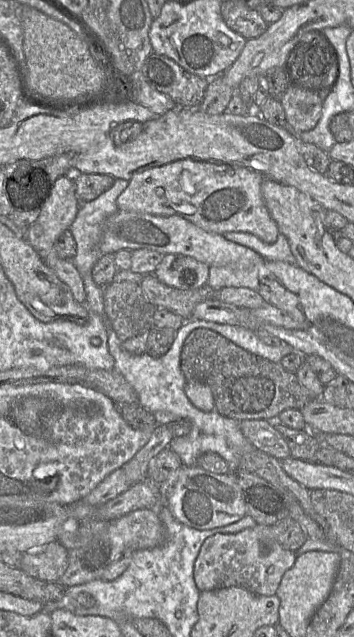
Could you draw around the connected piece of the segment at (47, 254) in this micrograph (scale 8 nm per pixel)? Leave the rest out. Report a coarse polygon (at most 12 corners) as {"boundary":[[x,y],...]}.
{"boundary":[[73,175],[60,176],[40,207],[26,240],[42,261],[86,301],[84,282],[55,243],[81,202]]}

